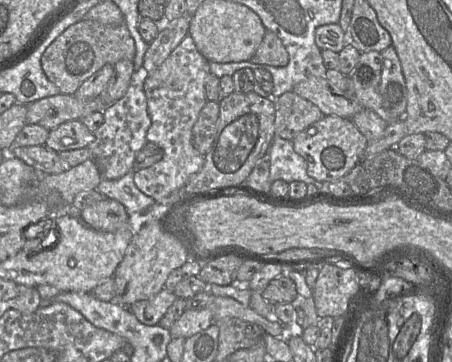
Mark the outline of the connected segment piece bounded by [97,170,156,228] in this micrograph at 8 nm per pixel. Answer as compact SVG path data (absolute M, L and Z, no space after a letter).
M131 170L123 177L116 180L102 178L97 190L107 198L117 200L123 204L130 219L135 219L138 228L142 214L156 202L152 197L145 195L135 185L135 172L136 171Z

